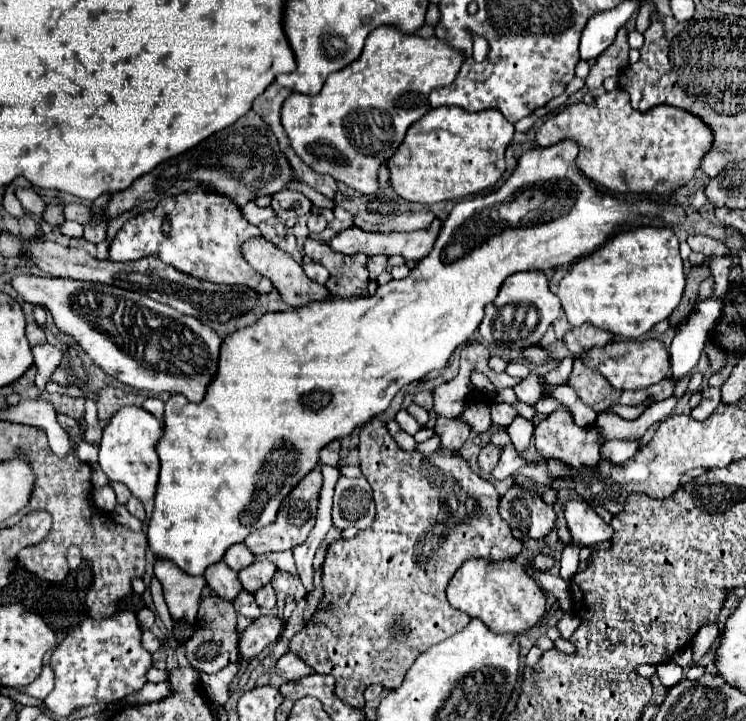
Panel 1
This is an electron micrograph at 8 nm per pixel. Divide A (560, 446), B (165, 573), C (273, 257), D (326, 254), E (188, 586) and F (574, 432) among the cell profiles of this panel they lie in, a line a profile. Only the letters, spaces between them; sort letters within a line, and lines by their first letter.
A F
B E
C
D

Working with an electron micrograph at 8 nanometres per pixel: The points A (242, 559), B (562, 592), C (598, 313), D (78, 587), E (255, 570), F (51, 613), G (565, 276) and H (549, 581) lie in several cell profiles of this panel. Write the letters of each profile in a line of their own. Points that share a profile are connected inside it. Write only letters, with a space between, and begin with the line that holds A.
A
B H
C G
D F
E

